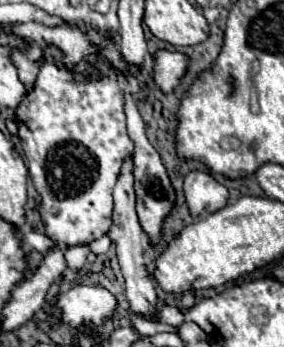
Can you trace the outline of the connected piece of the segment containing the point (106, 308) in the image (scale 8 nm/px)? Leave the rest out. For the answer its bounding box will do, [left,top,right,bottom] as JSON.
[55,284,117,328]

